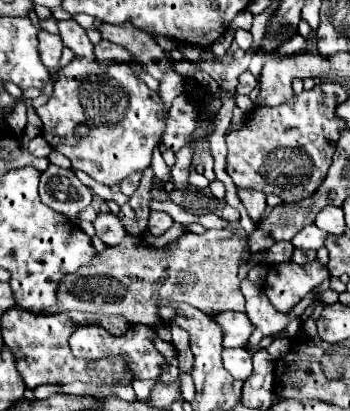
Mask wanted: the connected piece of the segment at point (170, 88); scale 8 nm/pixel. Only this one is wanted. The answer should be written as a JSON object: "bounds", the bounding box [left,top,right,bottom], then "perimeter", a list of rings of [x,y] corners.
{"bounds":[157,71,185,111],"perimeter":[[[175,71],[165,73],[165,77],[163,77],[163,81],[161,81],[159,89],[157,89],[157,95],[161,97],[161,103],[165,103],[165,111],[171,107],[173,99],[179,93],[183,93],[183,89],[185,87],[183,87],[183,77],[181,75],[177,75]]]}

